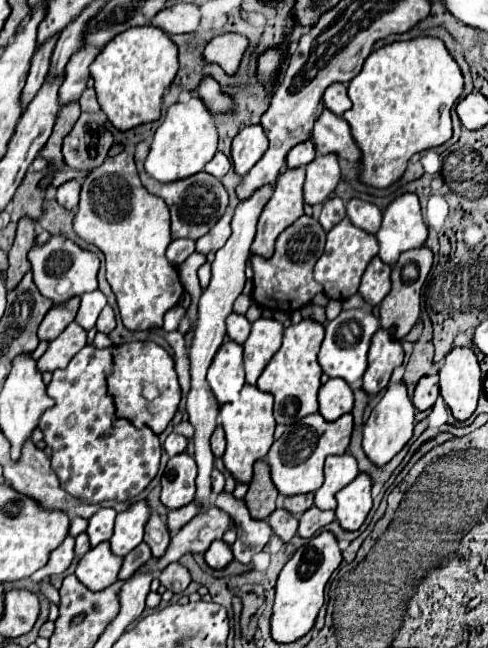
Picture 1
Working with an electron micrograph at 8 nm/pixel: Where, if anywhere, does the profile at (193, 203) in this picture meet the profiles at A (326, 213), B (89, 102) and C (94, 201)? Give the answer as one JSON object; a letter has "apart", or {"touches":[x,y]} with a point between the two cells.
{"A":"apart","B":"apart","C":{"touches":[145,187]}}

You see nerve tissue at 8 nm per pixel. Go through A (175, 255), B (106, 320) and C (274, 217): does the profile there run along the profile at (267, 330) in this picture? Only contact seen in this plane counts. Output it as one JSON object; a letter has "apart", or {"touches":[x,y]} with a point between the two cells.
{"A":"apart","B":"apart","C":"apart"}

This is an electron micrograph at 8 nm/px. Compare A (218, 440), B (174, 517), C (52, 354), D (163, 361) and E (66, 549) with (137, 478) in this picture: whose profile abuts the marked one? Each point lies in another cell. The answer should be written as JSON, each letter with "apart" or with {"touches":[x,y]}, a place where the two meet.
{"A":"apart","B":"apart","C":{"touches":[71,358]},"D":{"touches":[115,404]},"E":"apart"}

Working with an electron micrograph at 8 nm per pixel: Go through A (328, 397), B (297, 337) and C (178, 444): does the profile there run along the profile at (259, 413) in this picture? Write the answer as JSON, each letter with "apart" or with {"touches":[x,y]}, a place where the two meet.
{"A":"apart","B":{"touches":[273,401]},"C":"apart"}

